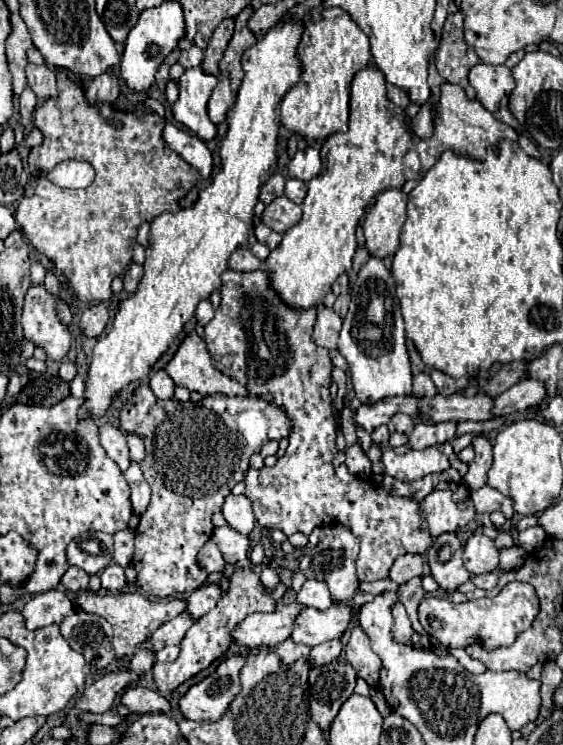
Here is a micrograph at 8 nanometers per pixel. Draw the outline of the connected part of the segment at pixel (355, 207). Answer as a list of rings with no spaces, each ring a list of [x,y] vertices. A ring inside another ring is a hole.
[[[367,67],[359,71],[351,83],[351,115],[349,115],[349,131],[347,133],[335,133],[331,135],[320,150],[323,160],[323,173],[313,177],[307,183],[307,197],[301,203],[303,219],[287,229],[283,233],[283,241],[277,249],[271,251],[271,255],[263,261],[263,269],[269,273],[271,289],[279,295],[279,299],[293,307],[293,309],[311,309],[321,307],[325,295],[331,291],[333,281],[339,277],[339,273],[345,273],[351,269],[351,259],[357,249],[357,225],[359,219],[365,215],[365,209],[371,205],[373,197],[381,189],[389,187],[403,187],[407,179],[421,177],[421,173],[415,173],[411,167],[403,163],[403,157],[411,149],[411,131],[405,119],[395,115],[395,111],[389,111],[387,97],[385,97],[385,79],[383,73],[377,67]]]

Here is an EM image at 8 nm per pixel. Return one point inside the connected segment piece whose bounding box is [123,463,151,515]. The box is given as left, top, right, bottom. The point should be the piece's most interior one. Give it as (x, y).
(140, 492)

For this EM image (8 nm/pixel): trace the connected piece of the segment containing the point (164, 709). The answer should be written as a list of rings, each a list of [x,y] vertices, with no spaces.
[[[127,687],[121,695],[121,705],[125,705],[131,713],[169,713],[171,705],[159,693],[147,687]]]

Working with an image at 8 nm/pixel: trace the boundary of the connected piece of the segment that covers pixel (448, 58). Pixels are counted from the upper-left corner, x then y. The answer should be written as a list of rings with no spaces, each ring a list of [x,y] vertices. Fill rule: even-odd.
[[[457,11],[447,17],[447,23],[443,27],[441,45],[435,55],[437,73],[447,83],[461,85],[473,97],[473,89],[467,81],[467,75],[469,75],[471,67],[475,67],[477,63],[479,63],[477,53],[463,37],[463,13]]]

